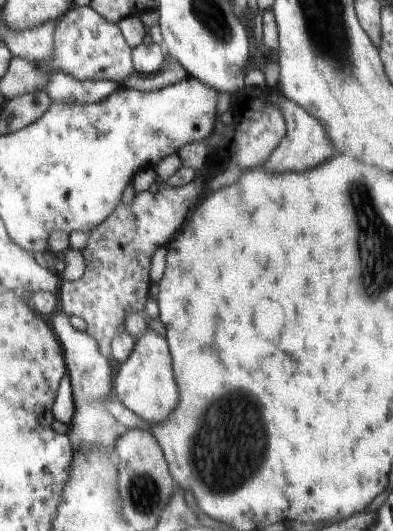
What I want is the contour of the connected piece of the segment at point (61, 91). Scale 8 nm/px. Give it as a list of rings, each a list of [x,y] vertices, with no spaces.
[[[54,71],[49,76],[45,90],[54,103],[99,103],[118,88],[114,81],[78,80],[64,71]]]

